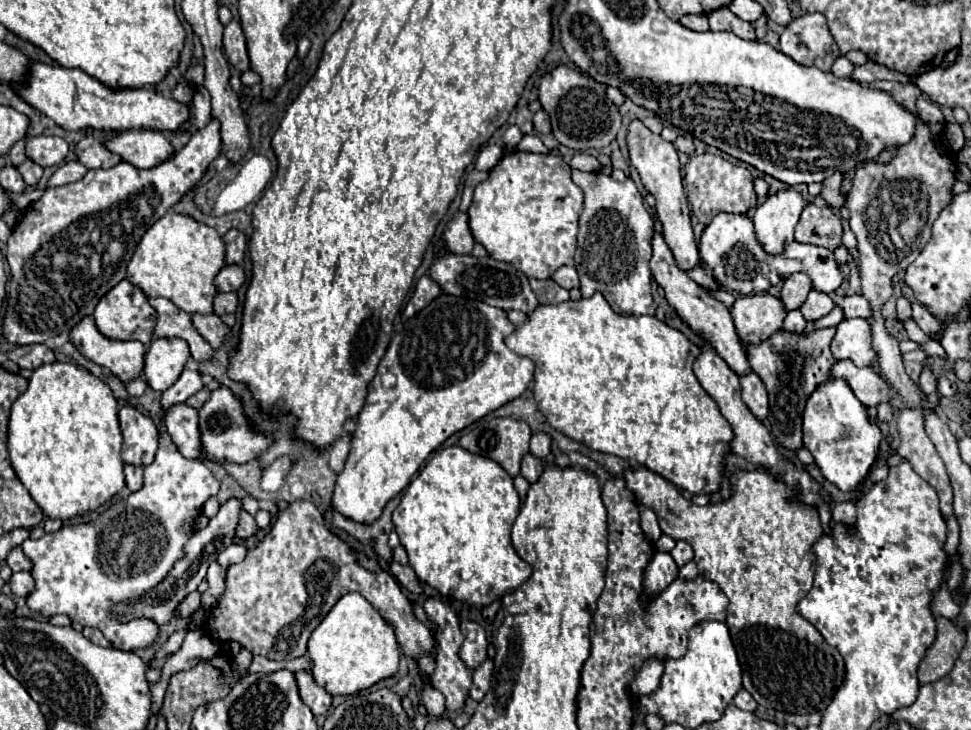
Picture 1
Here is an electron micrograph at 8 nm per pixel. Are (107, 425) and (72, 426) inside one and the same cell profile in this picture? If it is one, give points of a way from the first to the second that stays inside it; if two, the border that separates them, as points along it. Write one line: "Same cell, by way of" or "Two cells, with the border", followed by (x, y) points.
Same cell, by way of (87, 417)

